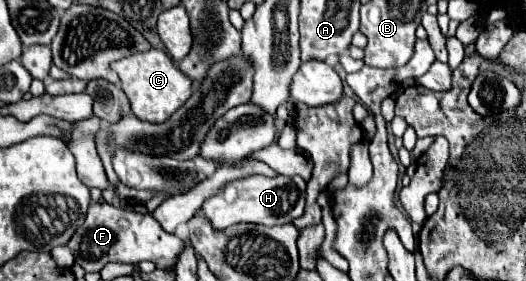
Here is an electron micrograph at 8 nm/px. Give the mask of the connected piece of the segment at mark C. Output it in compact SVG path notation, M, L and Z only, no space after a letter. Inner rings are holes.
M151 48L149 52L137 52L113 62L113 70L121 80L121 88L129 98L131 112L147 122L165 122L177 108L191 96L191 80L177 68L173 58L165 50Z

